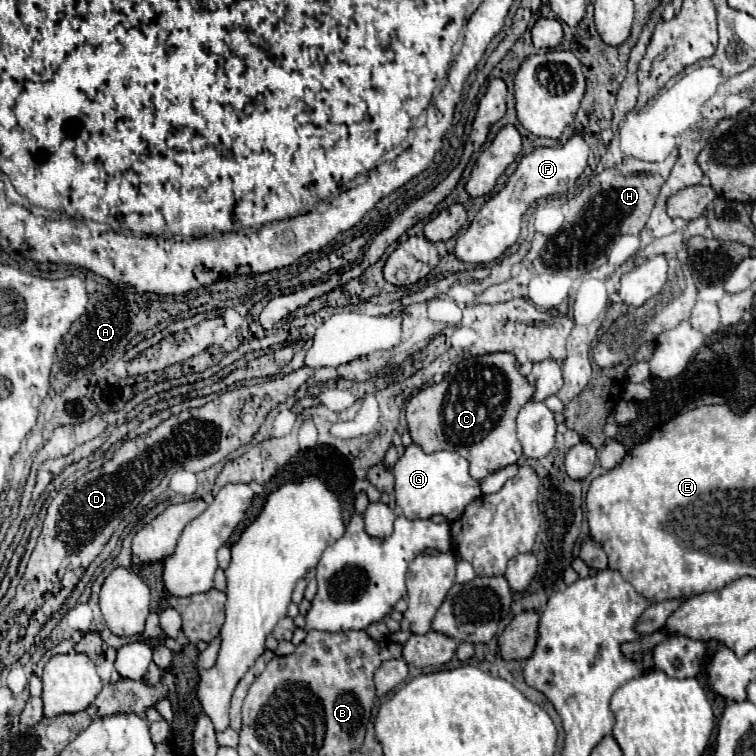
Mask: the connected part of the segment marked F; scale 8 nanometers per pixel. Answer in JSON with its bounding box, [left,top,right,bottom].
[454,134,590,264]

